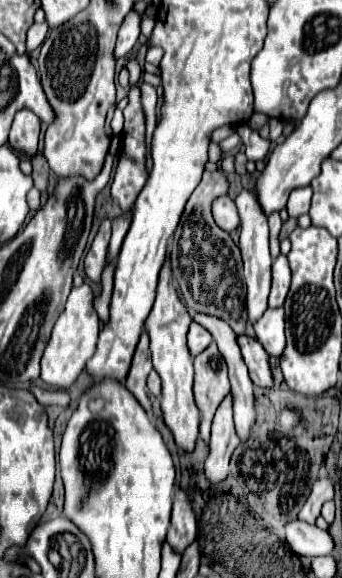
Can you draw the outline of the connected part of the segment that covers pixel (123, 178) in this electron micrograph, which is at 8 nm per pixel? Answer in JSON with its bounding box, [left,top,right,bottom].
[111,87,147,211]

